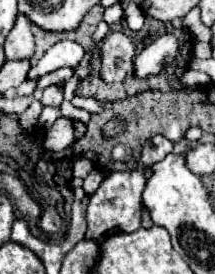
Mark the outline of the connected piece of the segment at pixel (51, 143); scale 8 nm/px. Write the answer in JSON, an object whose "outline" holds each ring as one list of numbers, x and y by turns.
{"outline":[[59,117,53,127,49,127,45,131,45,139,43,139,43,147,47,151,53,151,53,153,59,153,63,149,67,149,71,143,75,141,75,135,73,135,73,119,69,117]]}

